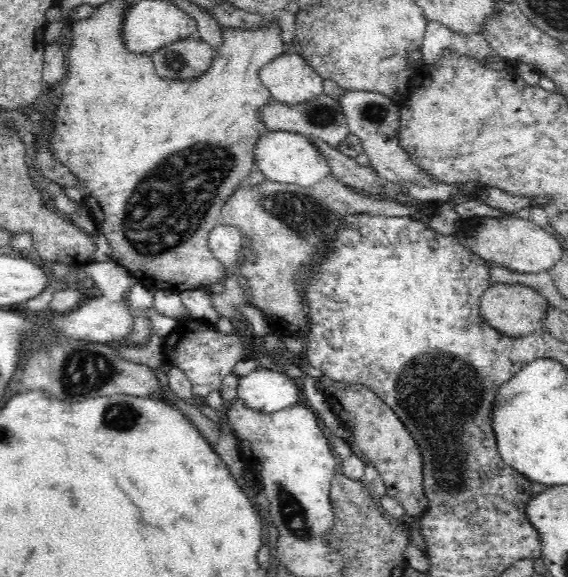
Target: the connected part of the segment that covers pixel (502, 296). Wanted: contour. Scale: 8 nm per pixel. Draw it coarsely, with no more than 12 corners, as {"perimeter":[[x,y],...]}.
{"perimeter":[[495,284],[481,317],[507,336],[544,327],[547,299],[515,284]]}

